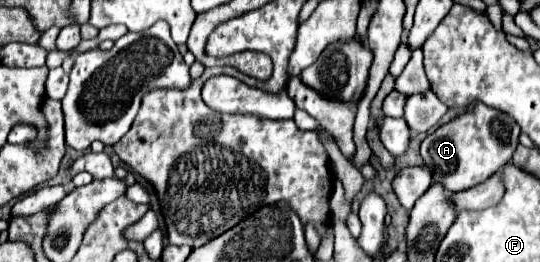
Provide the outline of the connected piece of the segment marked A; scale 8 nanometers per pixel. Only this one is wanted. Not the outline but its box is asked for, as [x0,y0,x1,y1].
[421,102,519,192]

